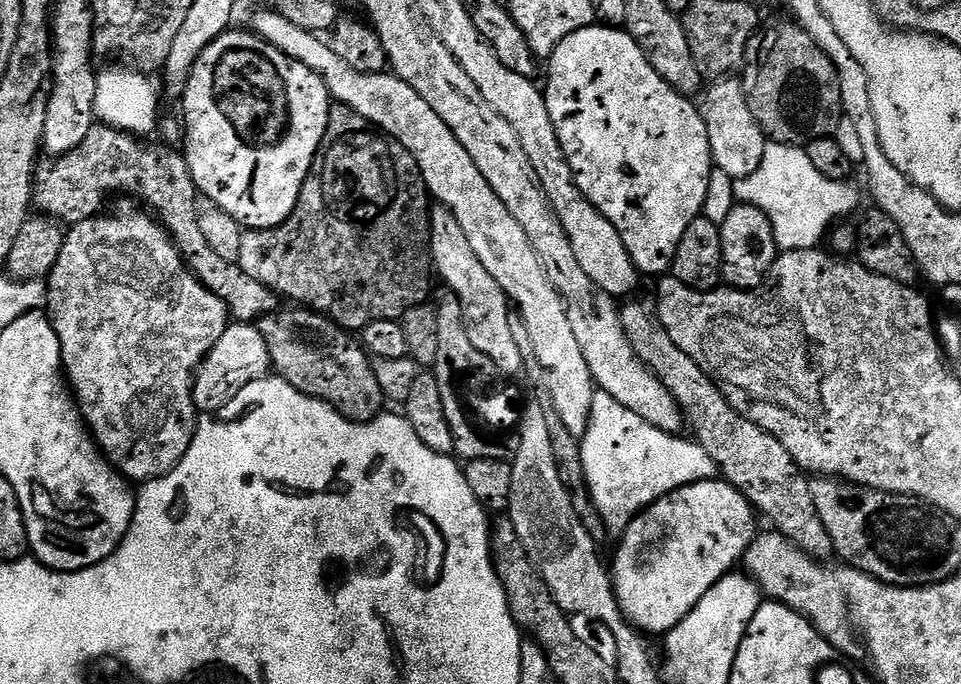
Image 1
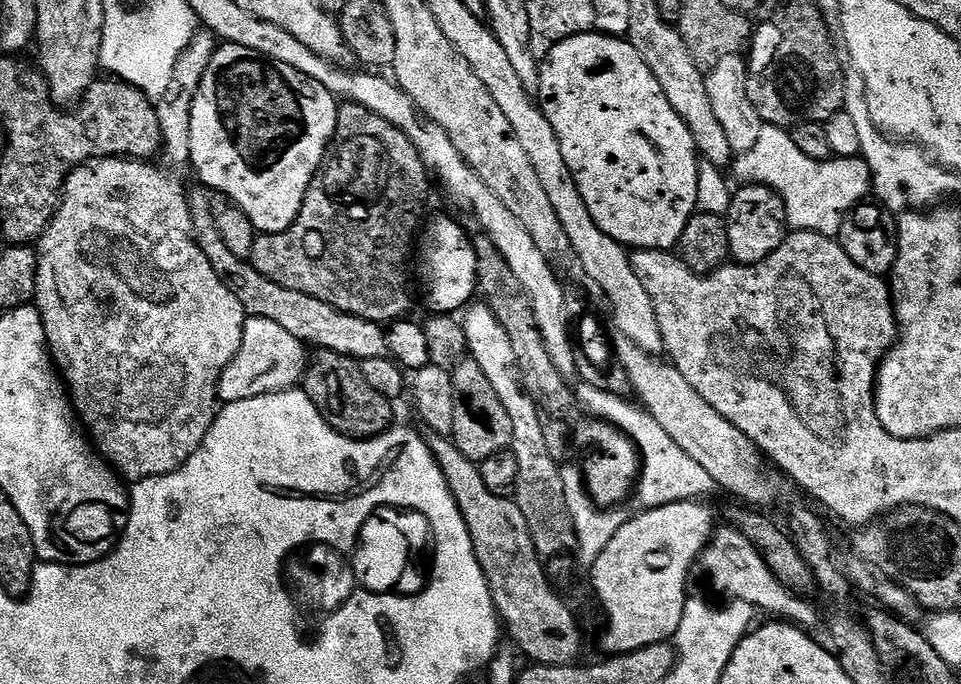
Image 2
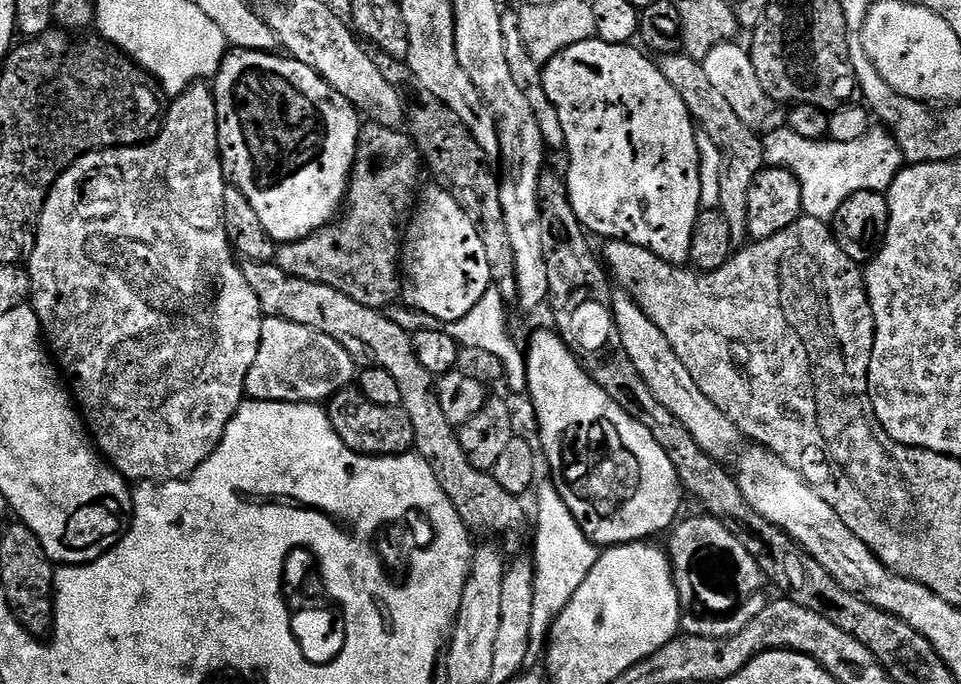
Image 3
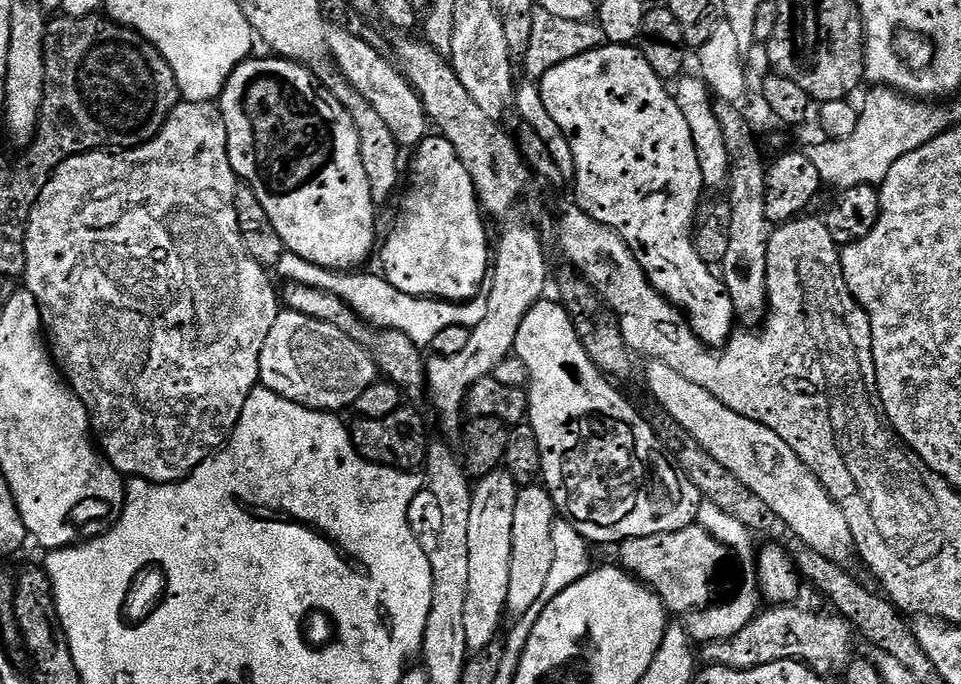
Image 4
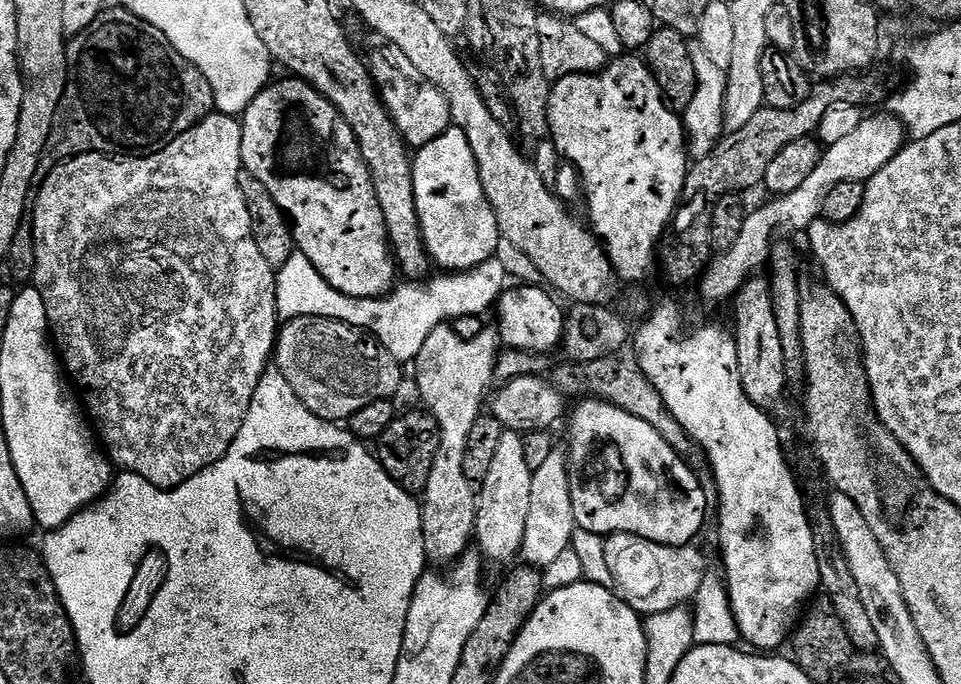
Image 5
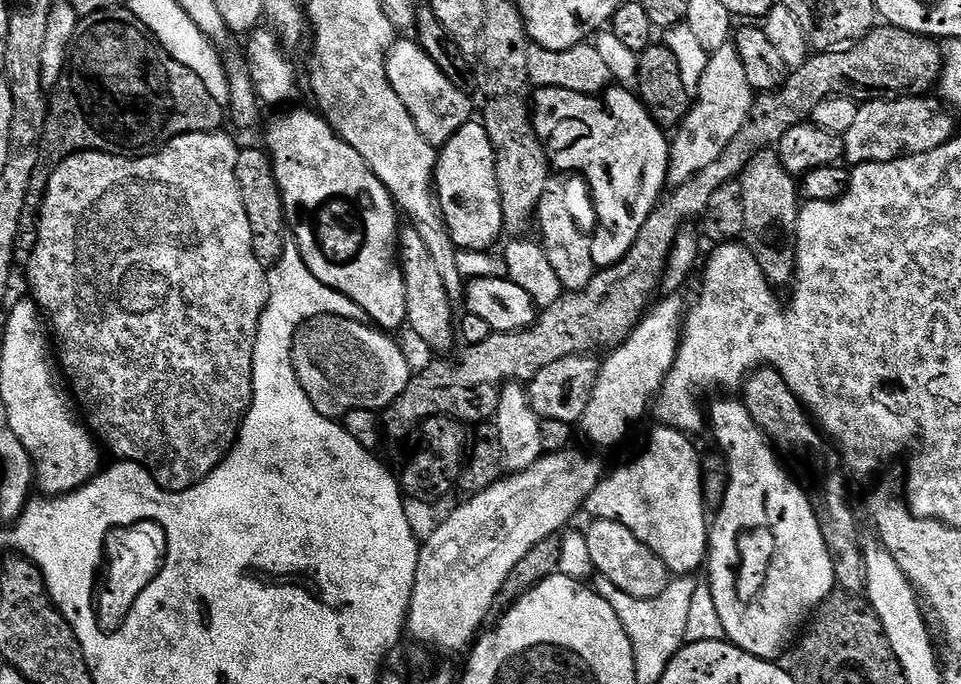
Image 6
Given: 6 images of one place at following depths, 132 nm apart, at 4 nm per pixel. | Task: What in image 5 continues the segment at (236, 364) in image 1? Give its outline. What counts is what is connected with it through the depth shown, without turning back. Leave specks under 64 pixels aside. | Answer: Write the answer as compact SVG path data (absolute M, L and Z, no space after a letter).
M303 316L279 329L274 364L290 382L290 390L318 418L347 421L370 402L392 400L404 380L401 361L396 360L362 328L351 328L343 319Z

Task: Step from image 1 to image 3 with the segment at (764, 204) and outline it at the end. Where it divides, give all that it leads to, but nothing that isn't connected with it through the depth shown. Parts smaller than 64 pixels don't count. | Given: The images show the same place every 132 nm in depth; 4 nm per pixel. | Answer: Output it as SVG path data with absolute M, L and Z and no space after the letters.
M786 126L776 128L762 140L765 161L771 167L790 170L802 186L803 215L831 222L838 214L838 206L859 192L883 192L894 182L906 161L896 137L883 127L873 127L855 142L811 140L794 134Z

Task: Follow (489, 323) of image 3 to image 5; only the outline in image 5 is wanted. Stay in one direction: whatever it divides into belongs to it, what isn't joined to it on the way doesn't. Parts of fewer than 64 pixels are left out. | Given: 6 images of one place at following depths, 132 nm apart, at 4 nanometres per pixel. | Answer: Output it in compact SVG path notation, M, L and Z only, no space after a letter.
M296 250L278 270L276 315L284 322L303 316L329 316L339 320L348 308L346 322L351 328L364 329L396 360L412 362L418 350L422 350L422 342L430 338L438 325L455 322L459 316L483 317L484 311L488 307L491 309L501 295L500 278L502 271L498 263L489 262L463 274L440 274L437 280L429 279L422 283L404 282L401 288L393 287L385 295L359 300L342 294L342 290L334 290L334 286L330 286L330 282L326 282L326 278L322 278L319 270L309 262L306 254Z

